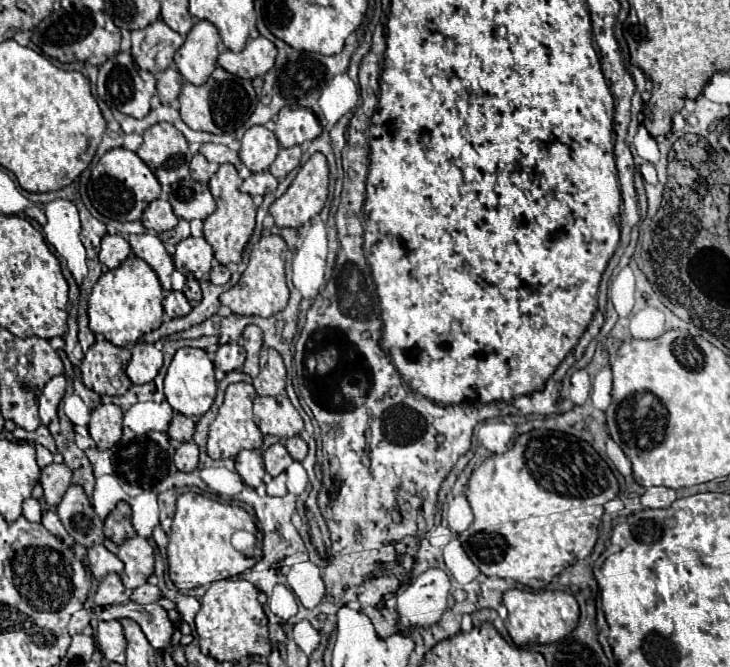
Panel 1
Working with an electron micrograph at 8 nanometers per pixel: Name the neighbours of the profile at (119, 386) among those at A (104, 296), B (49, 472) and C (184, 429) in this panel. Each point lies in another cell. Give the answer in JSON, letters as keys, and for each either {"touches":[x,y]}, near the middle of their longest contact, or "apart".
{"A":{"touches":[115,344]},"B":"apart","C":"apart"}

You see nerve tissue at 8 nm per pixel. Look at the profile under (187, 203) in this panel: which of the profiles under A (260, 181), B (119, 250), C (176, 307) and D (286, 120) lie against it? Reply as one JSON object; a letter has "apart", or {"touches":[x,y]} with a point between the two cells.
{"A":"apart","B":"apart","C":"apart","D":"apart"}

